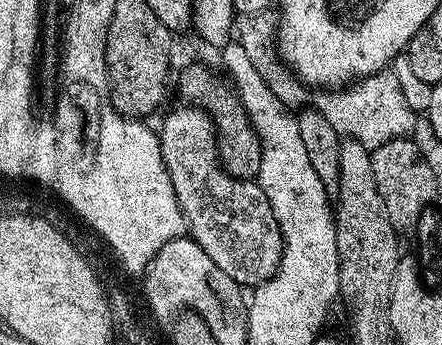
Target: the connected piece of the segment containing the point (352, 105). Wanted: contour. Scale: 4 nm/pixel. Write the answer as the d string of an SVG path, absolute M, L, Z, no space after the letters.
M386 68L362 77L352 85L320 93L317 110L336 133L346 139L359 141L368 150L379 148L385 142L410 137L417 118L400 78L391 71Z

